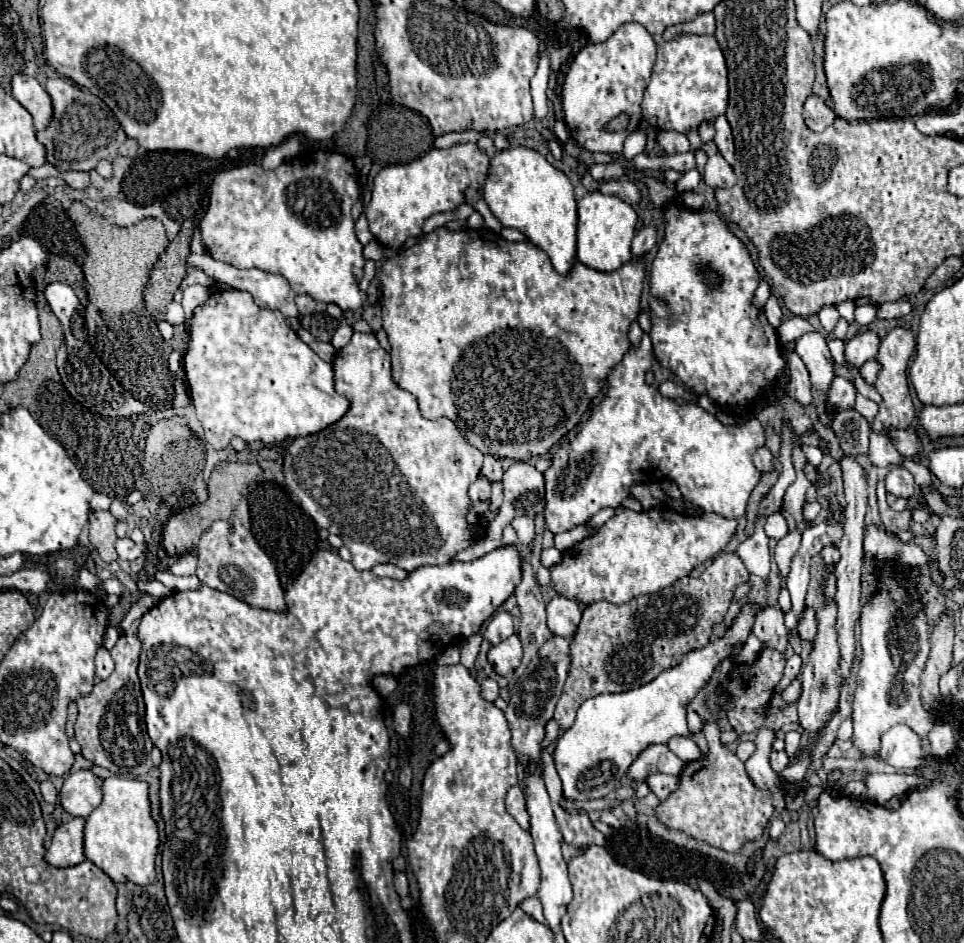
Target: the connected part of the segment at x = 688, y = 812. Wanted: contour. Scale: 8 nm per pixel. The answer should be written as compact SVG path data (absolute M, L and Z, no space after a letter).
M707 721L703 725L703 733L709 743L709 753L703 759L685 765L677 791L659 805L657 819L667 827L681 829L697 841L735 853L745 841L761 837L775 809L771 797L753 785L743 761L719 741L721 731L717 721Z

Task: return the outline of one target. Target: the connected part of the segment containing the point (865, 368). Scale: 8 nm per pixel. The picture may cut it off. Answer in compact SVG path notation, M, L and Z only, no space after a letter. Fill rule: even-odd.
M875 359L865 361L865 363L861 365L861 375L865 377L867 383L875 383L875 379L877 379L877 375L879 375L879 363L877 363Z

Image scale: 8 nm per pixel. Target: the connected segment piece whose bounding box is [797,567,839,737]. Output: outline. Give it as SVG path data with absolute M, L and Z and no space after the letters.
M829 567L829 579L823 587L825 593L825 601L823 607L817 611L817 637L813 643L813 651L809 657L809 663L803 669L803 691L799 697L799 723L805 731L813 735L821 735L823 729L827 727L827 723L831 721L837 705L839 705L839 681L837 681L837 667L839 667L839 643L837 643L837 631L835 631L835 617L837 617L837 607L833 601L835 595L835 575L833 575L833 567Z

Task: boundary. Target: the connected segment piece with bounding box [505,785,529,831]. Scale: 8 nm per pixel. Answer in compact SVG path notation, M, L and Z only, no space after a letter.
M519 785L511 787L507 793L507 811L515 817L515 821L527 831L529 829L529 813L525 811L525 793Z

